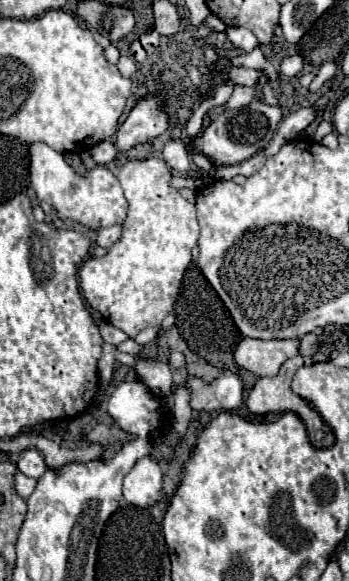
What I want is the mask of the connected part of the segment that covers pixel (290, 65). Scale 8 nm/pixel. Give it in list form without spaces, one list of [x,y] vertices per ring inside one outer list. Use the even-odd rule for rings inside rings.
[[[300,54],[284,58],[280,64],[280,74],[282,76],[296,76],[302,70],[302,66],[304,66],[304,58]]]

